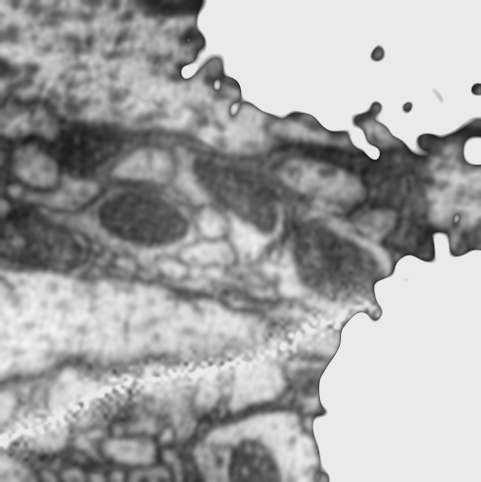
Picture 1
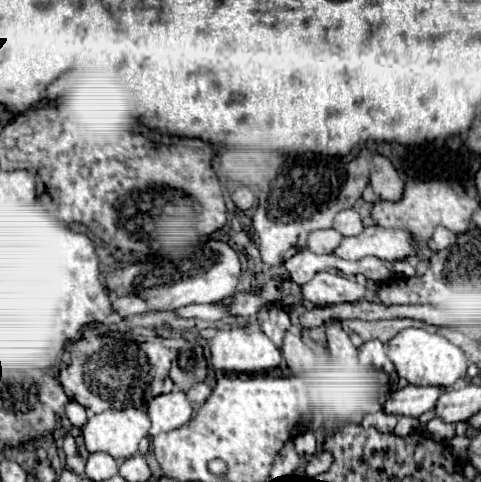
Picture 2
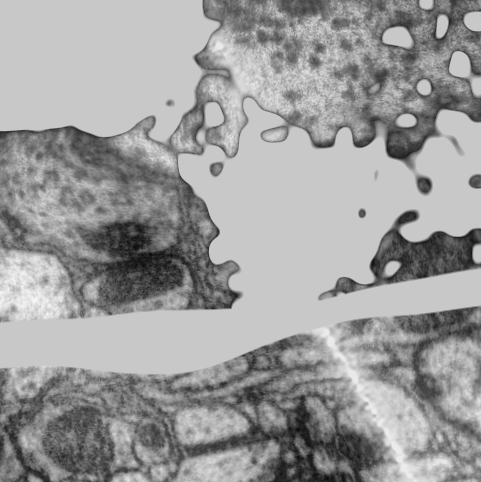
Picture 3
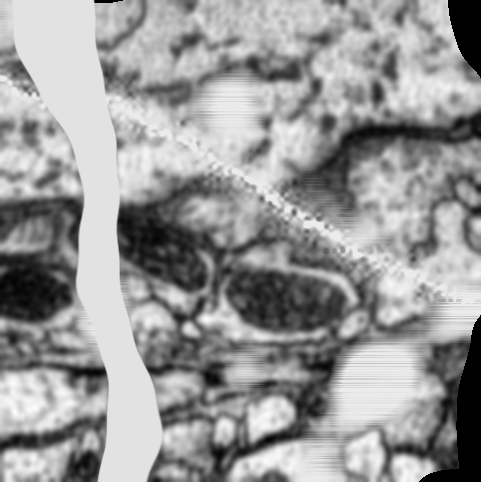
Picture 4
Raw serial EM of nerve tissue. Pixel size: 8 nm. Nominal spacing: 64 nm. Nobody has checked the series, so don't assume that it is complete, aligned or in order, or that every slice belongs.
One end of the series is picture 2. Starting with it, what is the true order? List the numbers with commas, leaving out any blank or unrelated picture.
2, 3, 4, 1

